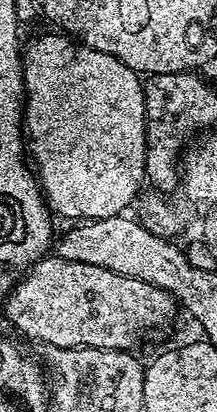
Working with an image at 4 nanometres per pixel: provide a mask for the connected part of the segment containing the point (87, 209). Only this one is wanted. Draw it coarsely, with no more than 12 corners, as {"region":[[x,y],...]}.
{"region":[[63,32],[22,53],[26,153],[83,223],[146,181],[141,74]]}

